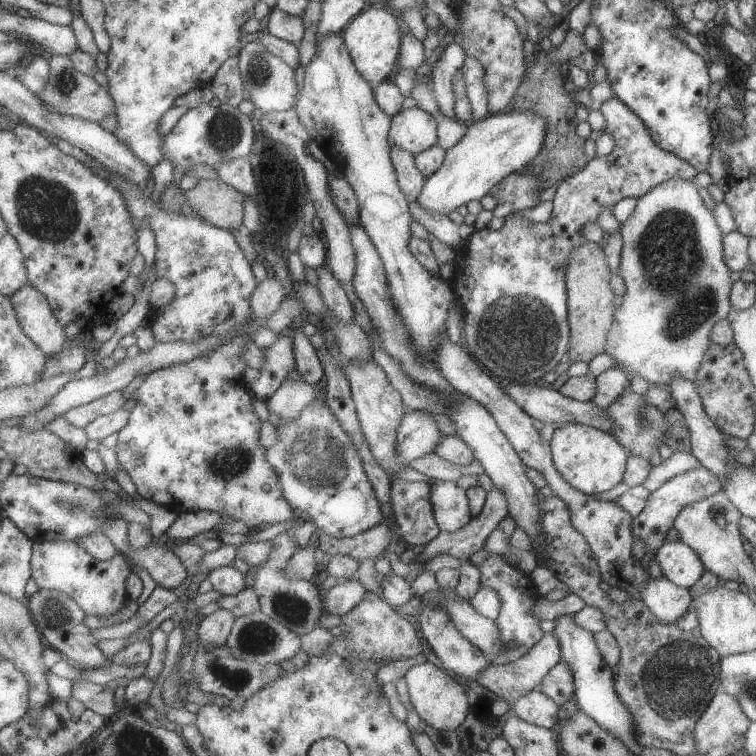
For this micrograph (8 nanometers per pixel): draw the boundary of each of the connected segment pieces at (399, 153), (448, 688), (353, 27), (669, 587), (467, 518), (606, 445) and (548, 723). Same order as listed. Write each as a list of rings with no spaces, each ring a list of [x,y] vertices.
[[[394,145],[393,160],[404,193],[407,194],[411,203],[417,202],[424,193],[427,177],[417,164],[416,154],[404,149],[402,145]]]
[[[427,661],[414,666],[408,672],[405,682],[409,687],[413,705],[425,724],[440,730],[454,731],[466,722],[470,714],[468,690],[452,674],[448,674],[448,670]]]
[[[371,5],[344,32],[344,38],[347,46],[351,49],[356,67],[375,87],[382,85],[390,78],[390,74],[396,70],[396,64],[399,62],[404,36],[403,29],[399,24],[399,18],[400,14],[386,5]]]
[[[651,578],[644,586],[638,587],[645,606],[663,624],[675,624],[689,612],[690,590],[678,587],[668,578]]]
[[[431,481],[434,488],[432,501],[441,530],[459,532],[475,519],[468,492],[456,481]]]
[[[579,423],[557,425],[549,444],[558,473],[570,487],[586,495],[610,490],[622,482],[631,456],[612,433]]]
[[[539,689],[524,694],[510,705],[519,718],[546,729],[557,730],[559,719],[564,714],[563,709],[541,693]]]

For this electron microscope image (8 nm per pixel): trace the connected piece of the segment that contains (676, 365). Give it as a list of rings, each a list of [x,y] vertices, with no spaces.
[[[672,178],[667,182],[658,184],[652,188],[645,196],[639,198],[638,206],[628,220],[621,225],[619,232],[623,239],[623,250],[621,253],[621,262],[618,273],[626,282],[626,294],[624,294],[624,302],[615,308],[613,315],[614,322],[607,335],[607,344],[605,353],[616,360],[616,367],[621,374],[638,376],[643,378],[649,385],[665,386],[666,391],[671,392],[671,383],[673,379],[681,377],[689,382],[696,382],[697,373],[701,366],[704,354],[711,346],[712,328],[723,319],[726,319],[733,310],[730,294],[733,286],[732,274],[728,269],[727,263],[723,256],[723,233],[720,231],[712,212],[706,207],[700,194],[698,194],[698,185],[690,180]]]

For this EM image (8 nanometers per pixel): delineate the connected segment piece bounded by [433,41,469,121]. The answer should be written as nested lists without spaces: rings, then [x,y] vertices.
[[[460,42],[446,46],[439,60],[434,64],[433,82],[435,96],[440,109],[448,118],[458,121],[457,98],[454,92],[454,76],[465,67],[469,58],[466,48]]]

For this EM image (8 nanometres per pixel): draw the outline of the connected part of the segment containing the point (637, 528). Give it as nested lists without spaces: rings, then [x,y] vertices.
[[[704,466],[674,476],[650,494],[643,512],[633,518],[633,536],[646,543],[647,551],[658,551],[666,543],[667,532],[673,528],[673,521],[684,506],[712,497],[720,490],[723,490],[721,480]]]

